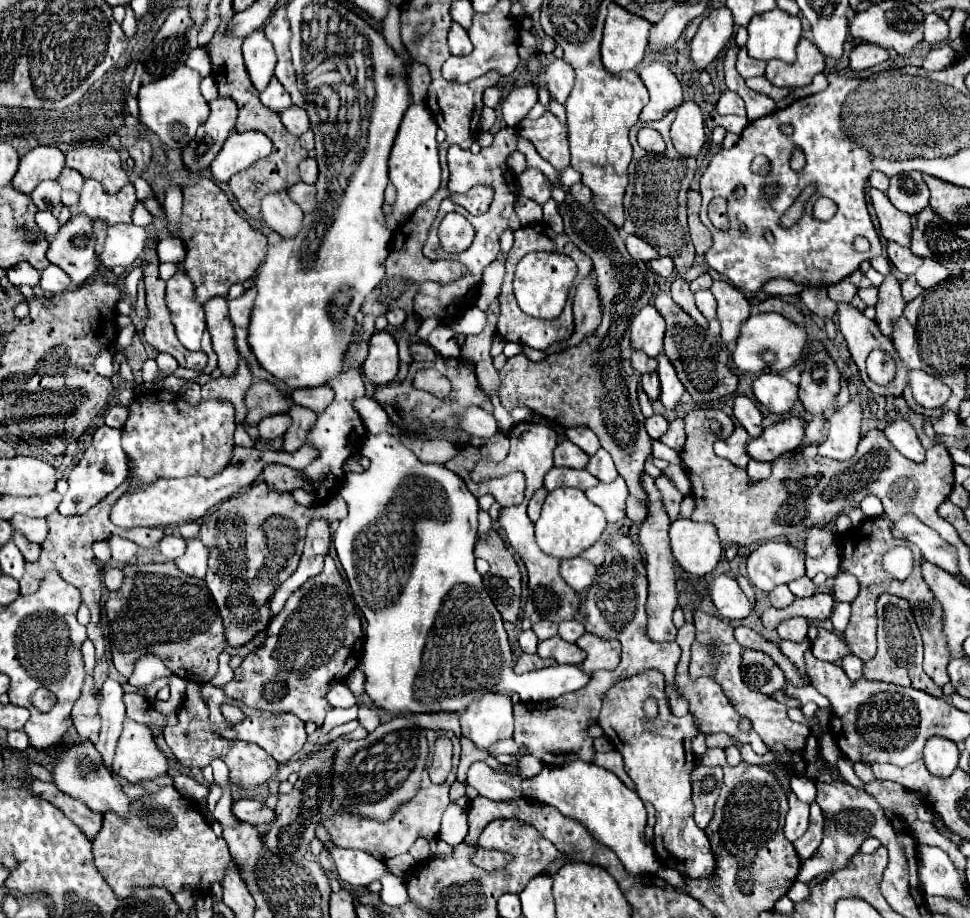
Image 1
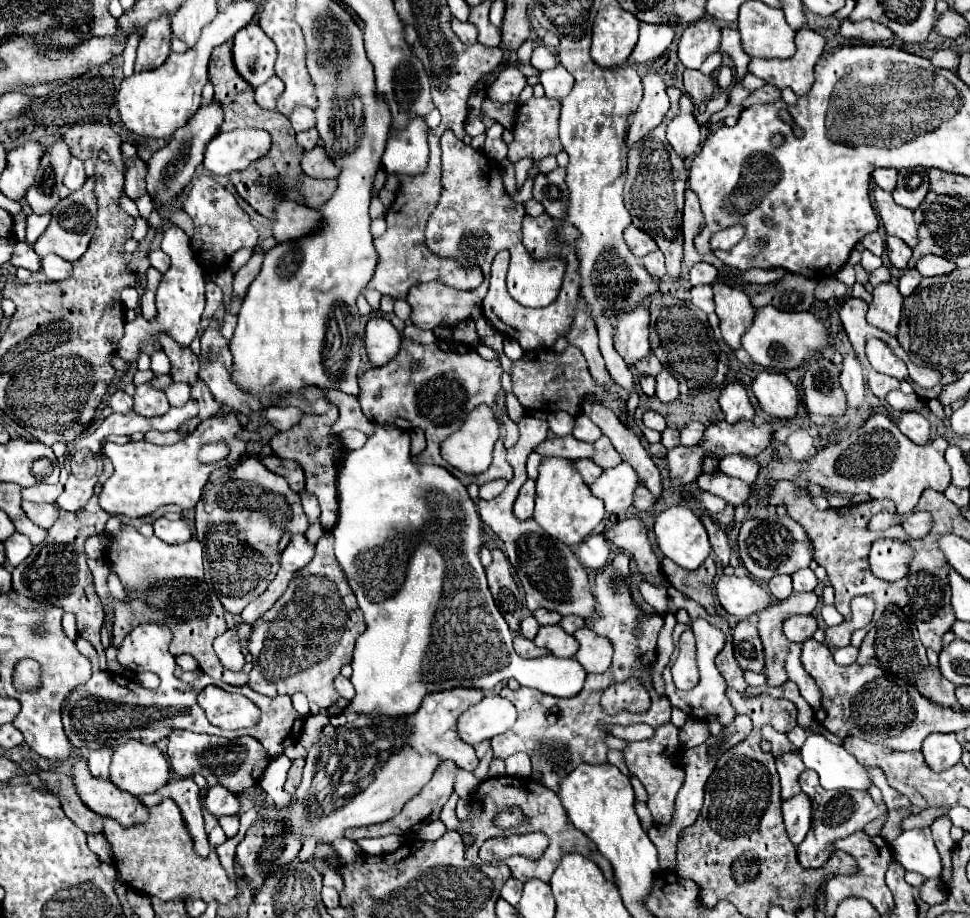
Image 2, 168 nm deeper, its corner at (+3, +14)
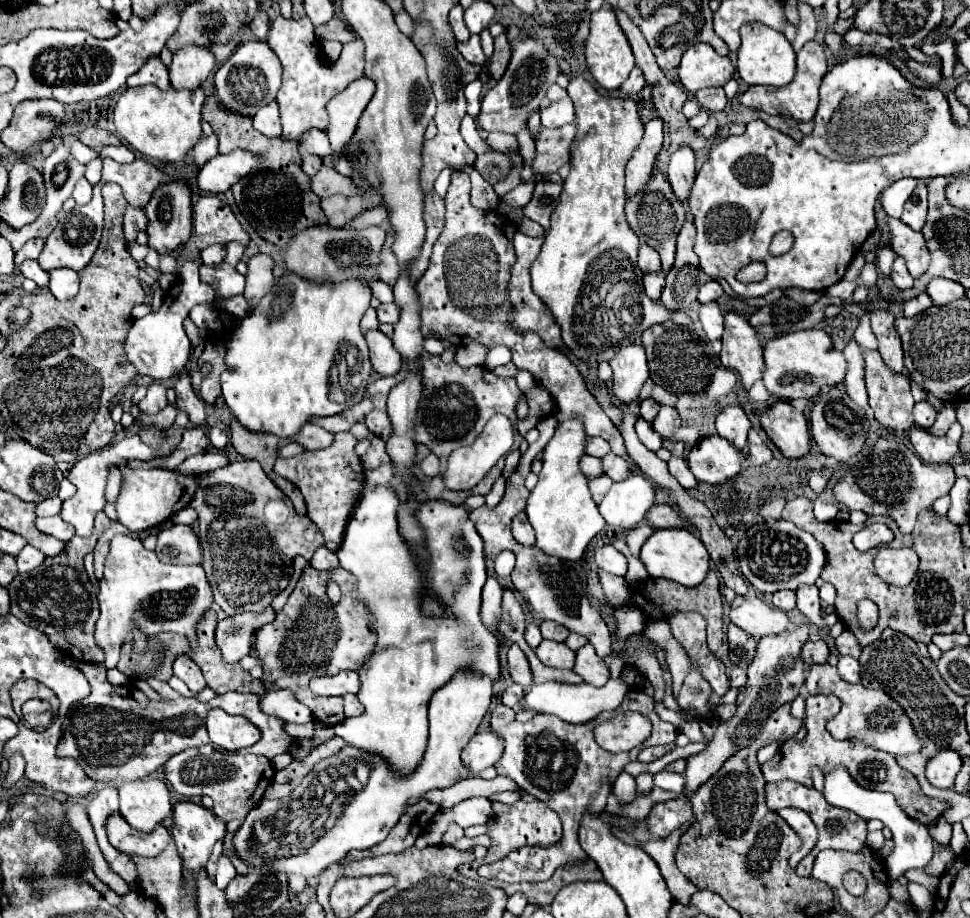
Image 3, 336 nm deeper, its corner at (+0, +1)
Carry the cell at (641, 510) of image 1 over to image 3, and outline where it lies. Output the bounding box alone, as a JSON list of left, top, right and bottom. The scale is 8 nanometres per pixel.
[648,504,690,528]

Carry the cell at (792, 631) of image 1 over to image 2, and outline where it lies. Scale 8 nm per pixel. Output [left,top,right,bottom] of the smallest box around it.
[783,615,817,643]

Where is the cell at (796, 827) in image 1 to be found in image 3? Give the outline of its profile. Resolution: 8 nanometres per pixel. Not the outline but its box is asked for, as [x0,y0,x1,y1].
[760,696,948,824]

